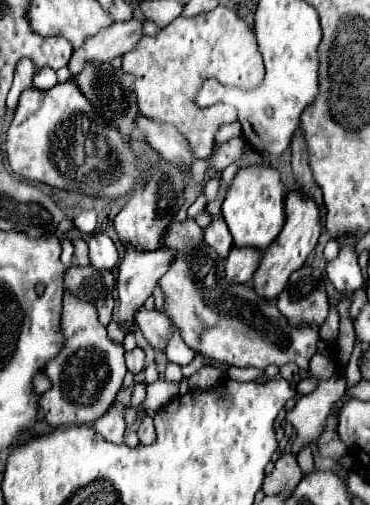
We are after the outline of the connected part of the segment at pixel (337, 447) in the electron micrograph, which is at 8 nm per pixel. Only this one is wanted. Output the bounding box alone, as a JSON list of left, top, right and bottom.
[315,394,349,460]

